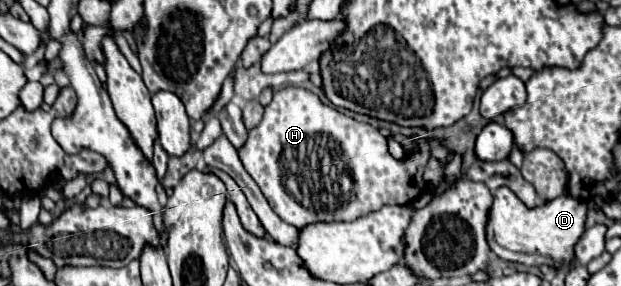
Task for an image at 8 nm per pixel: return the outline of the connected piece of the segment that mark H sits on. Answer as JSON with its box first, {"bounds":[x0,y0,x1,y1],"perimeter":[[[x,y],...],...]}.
{"bounds":[238,87,436,229],"perimeter":[[[286,87],[276,91],[270,105],[264,107],[262,121],[248,129],[248,139],[238,149],[238,157],[274,213],[300,229],[316,221],[354,221],[384,205],[412,203],[426,189],[422,171],[430,159],[430,149],[436,145],[436,141],[426,141],[420,153],[410,155],[406,161],[396,161],[388,153],[386,137],[376,127],[338,113],[332,105],[324,105],[314,93],[302,87]]]}

